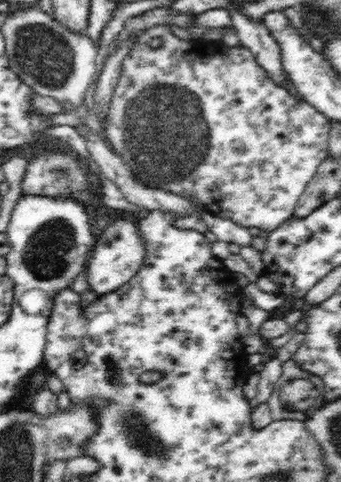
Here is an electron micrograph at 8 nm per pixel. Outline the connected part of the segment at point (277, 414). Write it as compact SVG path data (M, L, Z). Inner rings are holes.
M295 359L282 362L282 373L268 405L275 420L305 421L325 402L324 382L299 367Z

